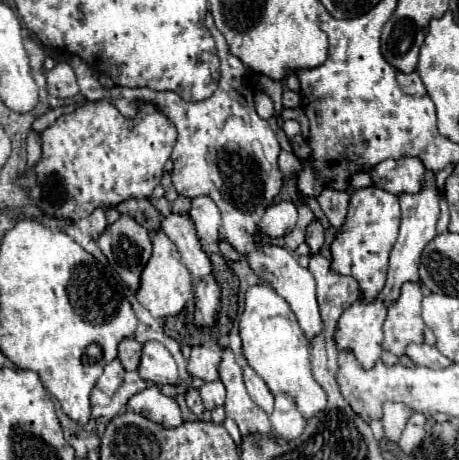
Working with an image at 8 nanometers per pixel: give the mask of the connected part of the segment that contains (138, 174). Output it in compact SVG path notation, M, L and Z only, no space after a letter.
M108 100L88 102L70 114L62 114L42 132L42 158L32 170L18 176L16 184L28 192L46 216L80 220L96 208L114 208L128 198L152 196L154 186L160 184L164 162L170 158L174 144L176 128L154 104L140 104L138 114L134 118L126 118Z

